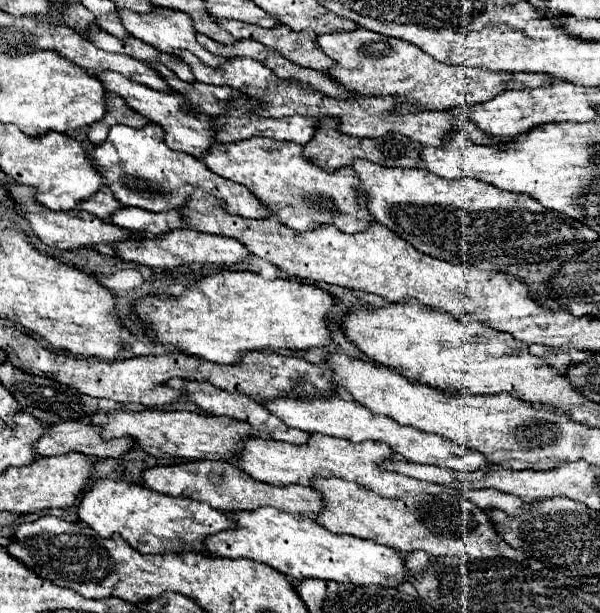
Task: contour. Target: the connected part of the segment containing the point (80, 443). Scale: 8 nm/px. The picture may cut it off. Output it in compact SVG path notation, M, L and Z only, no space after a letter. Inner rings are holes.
M61 422L47 428L47 432L35 444L35 452L41 456L63 456L79 452L97 458L119 458L133 450L135 440L131 436L103 440L101 428L83 422Z

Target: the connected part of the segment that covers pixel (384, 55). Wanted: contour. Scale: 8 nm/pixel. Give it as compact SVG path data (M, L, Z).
M359 28L355 32L333 32L317 36L319 46L337 64L329 70L337 82L345 88L365 96L397 96L403 108L429 108L429 110L453 110L459 106L477 106L489 102L493 96L505 90L539 88L553 82L551 76L543 74L507 74L491 70L473 70L467 66L449 66L433 56L427 56L419 46L395 40L391 36L375 34Z

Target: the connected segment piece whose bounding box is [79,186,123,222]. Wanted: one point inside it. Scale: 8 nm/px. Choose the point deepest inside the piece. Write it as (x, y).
(103, 205)

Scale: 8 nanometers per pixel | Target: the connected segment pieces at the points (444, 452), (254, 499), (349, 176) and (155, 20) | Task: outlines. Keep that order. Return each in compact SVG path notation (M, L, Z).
M339 396L331 400L313 400L313 402L303 402L303 400L291 400L291 398L281 398L281 400L267 400L263 402L271 414L281 418L287 426L299 428L309 434L327 434L327 436L337 436L337 438L347 438L351 442L365 442L365 440L375 440L375 442L385 442L389 444L397 454L407 458L409 462L417 464L433 464L433 466L443 466L443 468L453 468L461 472L475 472L479 468L495 468L495 464L487 464L487 458L481 452L461 448L455 442L449 442L437 434L425 434L421 430L415 430L411 426L403 426L395 422L389 416L379 416L373 414L369 408L361 406L355 400L343 400Z
M191 460L175 466L157 466L143 472L143 482L155 492L167 496L183 496L199 502L207 502L211 508L229 512L251 512L261 506L275 506L277 510L289 514L311 514L317 516L323 510L321 494L311 486L273 486L251 478L247 472L241 472L237 464L231 462L213 462L213 460Z
M247 138L231 144L215 142L215 148L203 158L215 174L247 186L263 204L277 212L277 220L297 232L317 226L335 226L347 234L363 232L371 226L371 216L363 204L359 176L351 166L325 172L303 156L303 146L271 138Z
M121 8L119 10L119 16L121 16L121 22L123 26L127 28L127 32L131 32L131 36L147 42L147 44L153 44L155 48L167 52L167 54L173 54L173 52L181 52L181 50L189 50L191 54L195 54L203 64L207 66L213 66L217 68L219 64L225 64L227 60L233 60L233 58L223 58L223 56L217 56L217 54L211 54L207 52L207 48L203 48L199 42L197 42L197 32L195 32L195 26L191 24L191 18L183 12L175 12L175 10L157 10L157 12L147 12L147 14L137 14L133 10L127 10L127 8Z

